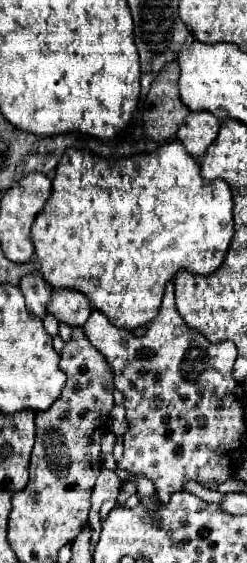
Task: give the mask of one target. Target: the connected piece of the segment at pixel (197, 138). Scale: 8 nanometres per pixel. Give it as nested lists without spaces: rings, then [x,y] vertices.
[[[190,112],[182,128],[178,130],[178,140],[184,144],[186,152],[200,158],[208,146],[216,140],[220,130],[220,120],[208,112]]]

